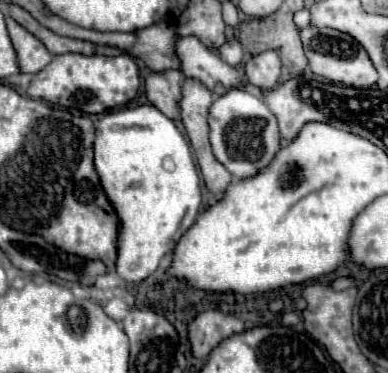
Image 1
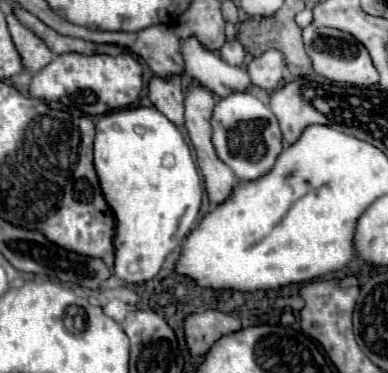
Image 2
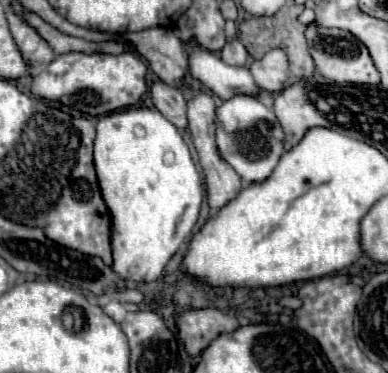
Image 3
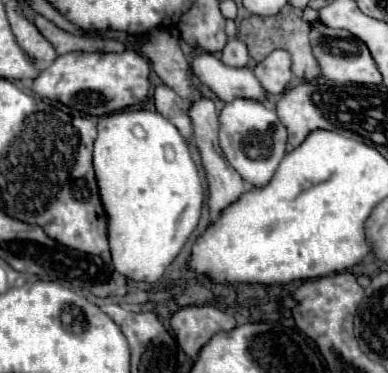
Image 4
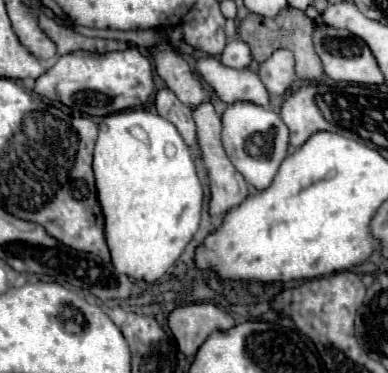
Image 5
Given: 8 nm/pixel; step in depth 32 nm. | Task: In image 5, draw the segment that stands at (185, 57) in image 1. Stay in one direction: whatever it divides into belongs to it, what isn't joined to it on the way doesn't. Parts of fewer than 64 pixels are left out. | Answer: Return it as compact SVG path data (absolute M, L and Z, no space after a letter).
M204 56L196 62L196 72L200 74L202 82L206 82L216 92L216 96L226 104L238 100L254 102L260 106L268 104L268 90L264 88L260 78L248 68L228 68L218 58Z

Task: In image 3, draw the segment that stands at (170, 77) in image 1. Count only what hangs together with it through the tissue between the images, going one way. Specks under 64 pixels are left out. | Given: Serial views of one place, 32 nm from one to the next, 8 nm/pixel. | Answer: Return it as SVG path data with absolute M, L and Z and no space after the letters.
M156 80L150 86L150 98L158 112L162 112L180 130L186 130L186 126L188 126L186 96L182 94L182 90L178 86L170 86L170 84L164 84L162 80Z

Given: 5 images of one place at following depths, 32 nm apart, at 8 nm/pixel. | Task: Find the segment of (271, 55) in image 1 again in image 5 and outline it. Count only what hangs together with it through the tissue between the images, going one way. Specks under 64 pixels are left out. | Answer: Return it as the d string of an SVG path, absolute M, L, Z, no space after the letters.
M276 50L268 60L260 64L258 78L262 80L262 84L270 94L274 96L284 94L296 80L294 54L290 50Z

